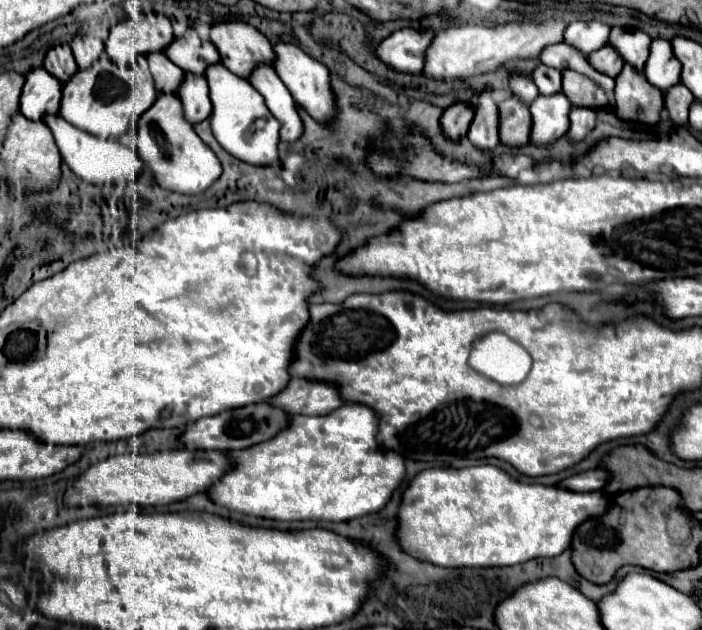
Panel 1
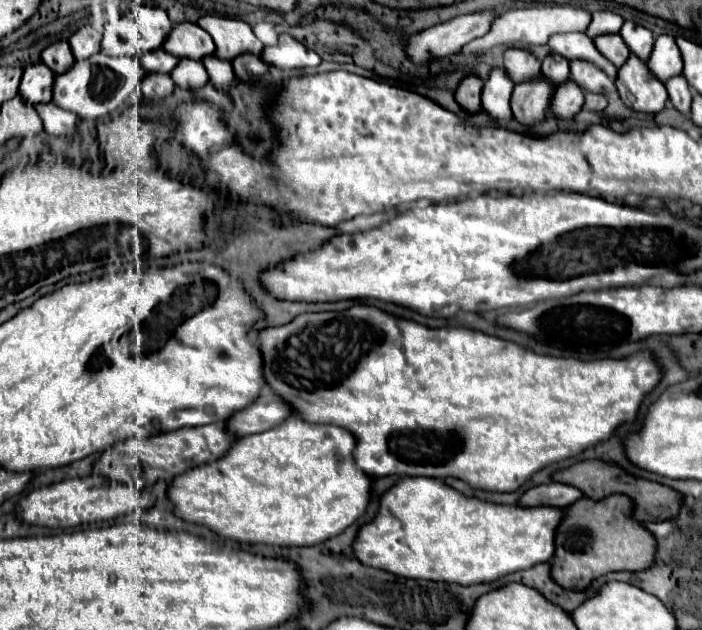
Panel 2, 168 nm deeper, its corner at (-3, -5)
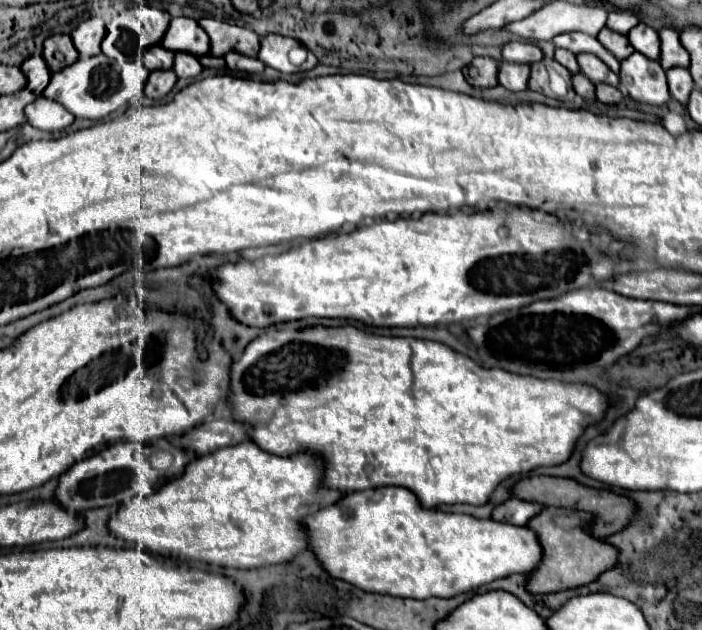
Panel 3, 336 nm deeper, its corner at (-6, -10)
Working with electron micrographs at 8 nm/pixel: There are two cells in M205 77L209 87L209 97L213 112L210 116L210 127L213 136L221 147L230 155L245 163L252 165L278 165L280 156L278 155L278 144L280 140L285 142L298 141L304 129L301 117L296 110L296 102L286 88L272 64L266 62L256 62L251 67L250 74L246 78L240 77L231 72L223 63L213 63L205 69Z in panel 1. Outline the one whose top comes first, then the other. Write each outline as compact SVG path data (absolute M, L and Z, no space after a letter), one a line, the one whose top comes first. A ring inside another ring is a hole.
M220 62L208 65L205 77L213 108L210 127L221 147L245 163L262 166L280 164L278 155L280 124L266 108L265 101L250 85L248 78L236 75Z
M256 62L247 75L250 85L260 93L266 108L280 124L280 140L298 141L304 129L296 110L296 102L272 64Z

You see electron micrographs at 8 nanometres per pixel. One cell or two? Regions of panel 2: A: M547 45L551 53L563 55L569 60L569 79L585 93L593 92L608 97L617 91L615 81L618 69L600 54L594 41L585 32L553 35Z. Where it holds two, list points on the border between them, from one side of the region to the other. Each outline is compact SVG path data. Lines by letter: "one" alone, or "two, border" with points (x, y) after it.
A: two, border (569, 61), (572, 58), (582, 58), (585, 61), (593, 62), (614, 81)

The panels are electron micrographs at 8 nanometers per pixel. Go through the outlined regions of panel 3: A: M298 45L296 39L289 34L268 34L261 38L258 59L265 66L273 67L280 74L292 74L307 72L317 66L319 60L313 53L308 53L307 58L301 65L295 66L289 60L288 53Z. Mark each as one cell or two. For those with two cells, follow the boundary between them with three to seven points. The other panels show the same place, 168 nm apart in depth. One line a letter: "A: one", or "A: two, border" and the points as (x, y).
A: one

